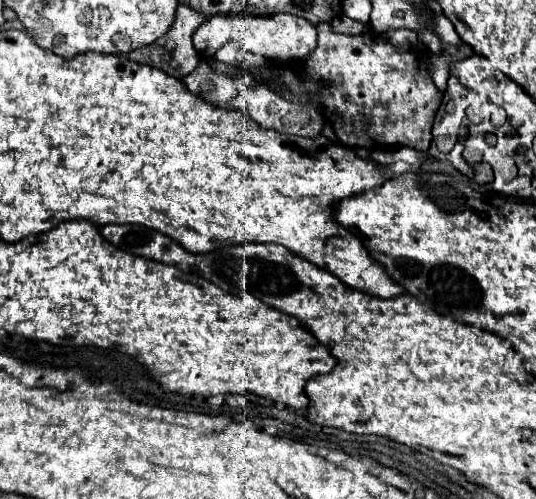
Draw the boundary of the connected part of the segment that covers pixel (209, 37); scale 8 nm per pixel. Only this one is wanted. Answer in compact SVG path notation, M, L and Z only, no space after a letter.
M214 15L204 21L192 36L194 47L204 55L214 55L228 39L232 31L232 19L226 15Z

